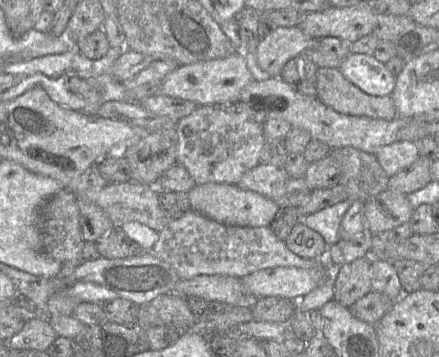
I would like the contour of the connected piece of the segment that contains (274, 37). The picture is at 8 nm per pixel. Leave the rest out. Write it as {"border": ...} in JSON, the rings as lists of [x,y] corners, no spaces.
{"border":[[[277,26],[259,40],[255,50],[257,63],[271,77],[281,76],[285,64],[304,52],[311,39],[299,26]]]}

